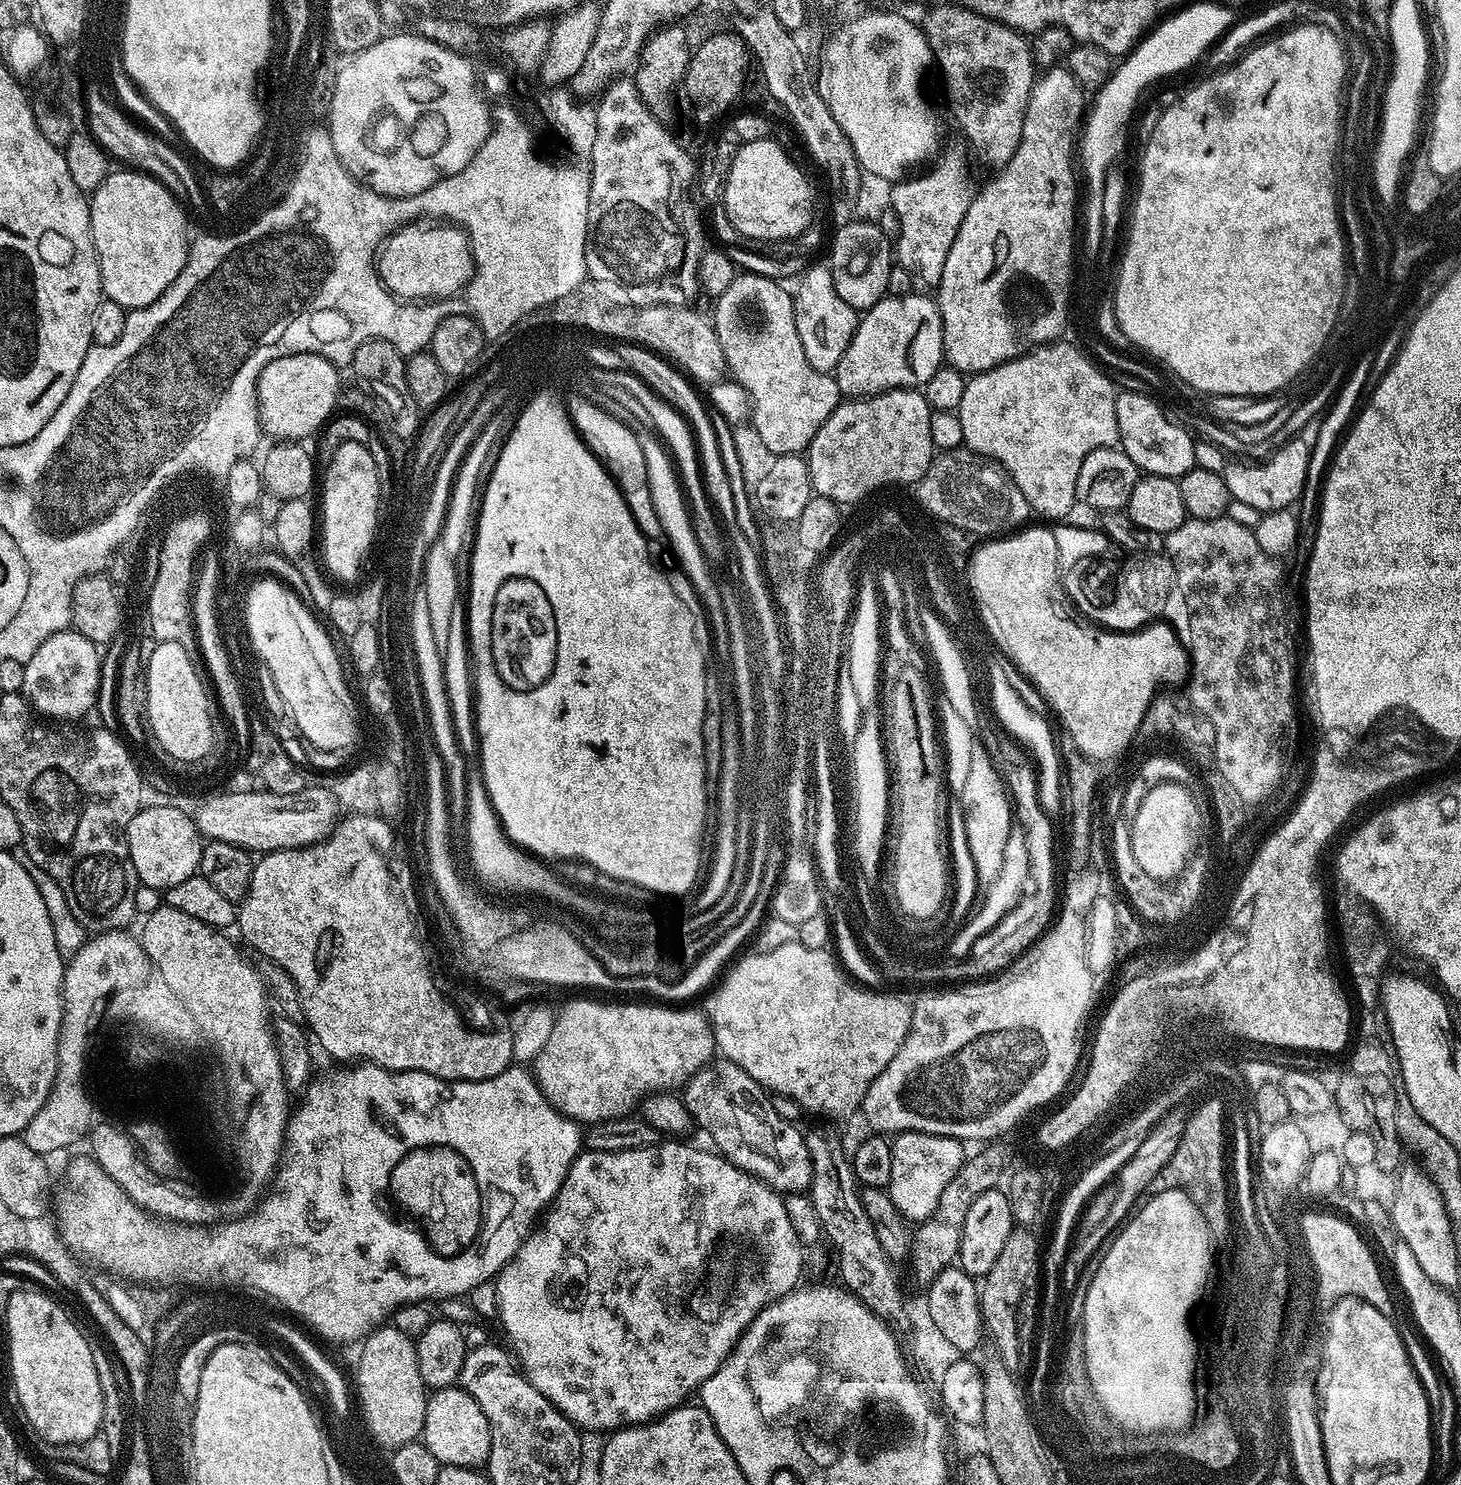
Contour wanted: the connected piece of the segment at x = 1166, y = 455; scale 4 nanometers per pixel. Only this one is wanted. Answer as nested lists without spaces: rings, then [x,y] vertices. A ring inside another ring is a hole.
[[[1117,391],[1119,447],[1134,462],[1141,473],[1149,476],[1165,476],[1171,480],[1187,474],[1196,467],[1194,446],[1196,440],[1180,424],[1175,424],[1144,392]]]

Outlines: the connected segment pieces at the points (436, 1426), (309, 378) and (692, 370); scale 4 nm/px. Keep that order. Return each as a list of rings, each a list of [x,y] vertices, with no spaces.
[[[459,1386],[435,1389],[428,1397],[422,1443],[434,1454],[440,1465],[483,1469],[490,1454],[490,1422],[482,1414],[482,1406]]]
[[[294,354],[269,362],[256,380],[256,415],[263,435],[273,436],[276,442],[304,442],[307,436],[315,437],[333,415],[332,407],[340,392],[336,372],[337,365],[318,354]]]
[[[661,304],[639,309],[634,316],[637,341],[643,347],[655,350],[659,355],[667,358],[681,373],[691,377],[697,385],[719,384],[728,372],[726,354],[722,354],[722,342],[718,342],[715,323],[709,317],[707,320],[702,313],[695,312],[694,309],[695,307],[692,306],[679,308]]]

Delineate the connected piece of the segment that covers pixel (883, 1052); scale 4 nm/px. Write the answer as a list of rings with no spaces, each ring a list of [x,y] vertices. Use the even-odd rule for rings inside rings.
[[[797,942],[779,946],[778,949],[771,950],[769,953],[753,951],[749,955],[742,957],[736,965],[733,963],[710,992],[712,997],[708,1000],[706,1015],[712,1024],[712,1033],[716,1039],[719,1055],[725,1060],[734,1062],[734,1066],[746,1070],[746,1074],[750,1074],[750,1078],[754,1078],[754,1082],[758,1082],[761,1088],[772,1094],[777,1092],[780,1096],[789,1096],[794,1103],[801,1104],[806,1111],[813,1112],[816,1116],[829,1116],[830,1119],[836,1120],[839,1116],[850,1115],[855,1108],[857,1111],[863,1105],[866,1090],[874,1082],[874,1078],[878,1078],[878,1074],[882,1074],[882,1070],[886,1070],[890,1058],[894,1058],[894,1054],[898,1054],[898,1050],[910,1030],[912,1011],[909,1001],[900,996],[891,1000],[880,1000],[882,996],[880,993],[876,996],[873,994],[868,996],[872,989],[853,982],[849,974],[838,963],[837,957],[828,948],[806,950],[806,946]]]

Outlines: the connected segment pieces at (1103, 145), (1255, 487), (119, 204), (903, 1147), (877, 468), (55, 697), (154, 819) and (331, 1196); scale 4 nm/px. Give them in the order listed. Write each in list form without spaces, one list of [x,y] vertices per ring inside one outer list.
[[[1192,4],[1189,8],[1181,7],[1175,14],[1161,19],[1144,39],[1115,65],[1108,81],[1095,93],[1096,101],[1093,104],[1091,101],[1090,111],[1083,121],[1082,135],[1078,140],[1084,145],[1084,164],[1088,164],[1088,184],[1092,184],[1092,200],[1088,200],[1088,244],[1096,244],[1096,236],[1100,236],[1100,180],[1104,180],[1104,164],[1108,164],[1108,160],[1112,160],[1112,152],[1120,148],[1120,132],[1124,132],[1124,116],[1128,116],[1128,108],[1138,108],[1139,99],[1145,95],[1145,91],[1140,89],[1140,84],[1144,84],[1144,80],[1151,80],[1155,85],[1162,81],[1163,76],[1175,77],[1180,66],[1188,64],[1192,57],[1216,36],[1216,33],[1227,31],[1228,19],[1231,16],[1231,10],[1223,8],[1220,4]]]
[[[1297,434],[1280,445],[1275,452],[1259,462],[1225,463],[1222,473],[1233,500],[1254,506],[1261,514],[1279,508],[1292,508],[1304,495],[1304,483],[1309,480],[1308,459],[1312,456],[1313,439]]]
[[[109,171],[107,178],[91,193],[88,209],[92,241],[100,263],[100,291],[105,297],[126,310],[150,306],[174,282],[184,260],[184,222],[177,211],[175,196],[154,177],[141,171]]]
[[[909,1130],[892,1140],[894,1166],[886,1189],[894,1206],[908,1222],[923,1222],[936,1213],[942,1190],[950,1186],[950,1178],[958,1174],[966,1159],[965,1145],[953,1136],[935,1136]]]
[[[895,388],[879,392],[877,396],[845,399],[836,407],[834,414],[822,422],[818,434],[814,434],[806,449],[807,461],[813,465],[818,460],[858,460],[858,478],[864,480],[862,488],[858,488],[858,497],[861,497],[881,481],[910,478],[914,470],[909,458],[914,452],[922,451],[924,444],[926,448],[932,443],[932,413],[923,391],[910,388]]]
[[[65,630],[46,638],[38,650],[34,650],[34,658],[24,665],[23,695],[42,716],[53,716],[60,721],[62,717],[86,712],[87,704],[92,704],[94,691],[95,668],[101,663],[101,649],[90,638],[75,630]]]
[[[158,808],[155,811],[145,812],[137,816],[136,820],[130,818],[132,827],[128,829],[128,849],[130,858],[134,862],[137,881],[148,888],[160,888],[166,890],[170,886],[178,886],[178,882],[186,882],[186,878],[197,875],[200,871],[200,859],[205,841],[198,830],[192,829],[188,820],[180,815],[180,812],[168,808]]]
[[[367,1062],[337,1067],[340,1068],[337,1072],[321,1080],[313,1079],[303,1089],[304,1101],[297,1108],[295,1105],[286,1123],[282,1163],[276,1169],[274,1183],[251,1212],[211,1226],[181,1224],[166,1219],[156,1224],[156,1216],[134,1203],[122,1185],[114,1182],[114,1178],[106,1174],[95,1158],[85,1154],[69,1162],[64,1172],[64,1185],[59,1185],[60,1221],[66,1226],[68,1241],[74,1242],[75,1248],[81,1248],[84,1256],[91,1261],[106,1265],[115,1277],[134,1276],[155,1286],[176,1284],[266,1290],[270,1296],[281,1296],[284,1304],[290,1305],[291,1315],[297,1316],[295,1319],[301,1325],[309,1324],[322,1339],[332,1344],[355,1345],[363,1341],[368,1333],[381,1327],[403,1304],[433,1302],[444,1300],[447,1296],[467,1297],[479,1284],[489,1283],[520,1249],[520,1243],[527,1238],[538,1217],[558,1194],[570,1166],[582,1151],[582,1128],[577,1121],[569,1120],[557,1112],[542,1094],[529,1069],[527,1072],[524,1068],[516,1067],[509,1066],[502,1074],[489,1080],[443,1080],[425,1072],[391,1072],[381,1064]]]

